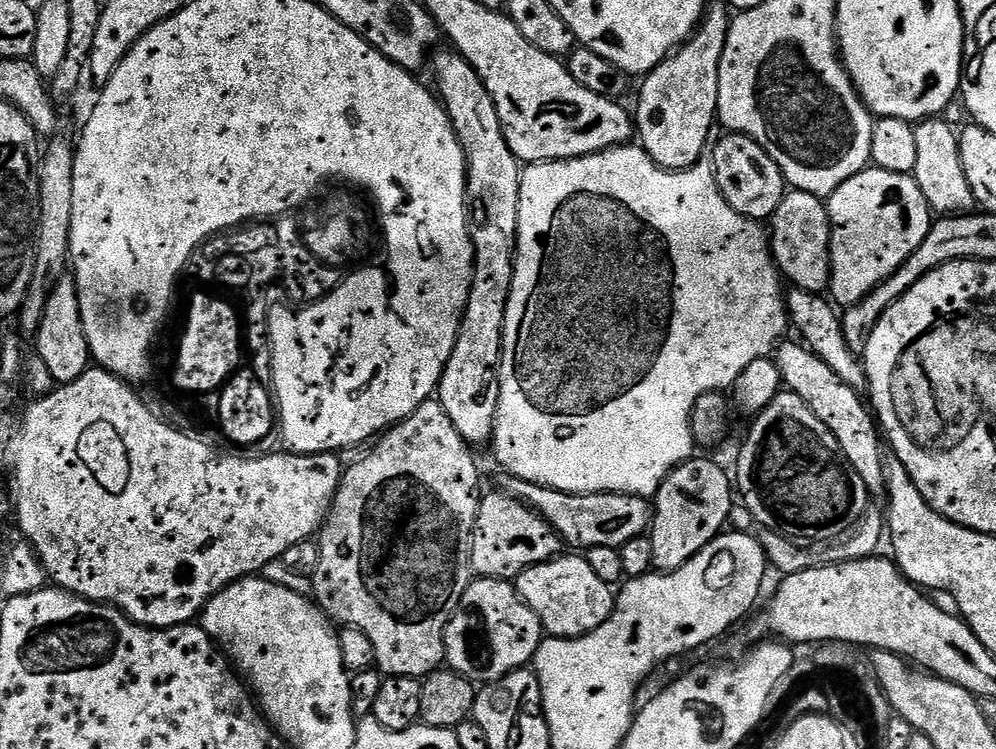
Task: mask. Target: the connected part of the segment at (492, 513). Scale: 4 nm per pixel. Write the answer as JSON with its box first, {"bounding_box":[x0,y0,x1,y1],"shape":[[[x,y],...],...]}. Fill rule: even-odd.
{"bounding_box":[472,491,562,582],"shape":[[[495,491],[480,502],[472,531],[472,570],[480,578],[512,582],[530,566],[561,555],[562,541],[534,509],[503,491]]]}

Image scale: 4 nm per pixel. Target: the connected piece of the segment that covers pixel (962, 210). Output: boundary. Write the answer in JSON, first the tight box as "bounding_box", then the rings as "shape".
{"bounding_box":[915,118,977,214],"shape":[[[944,118],[922,120],[915,125],[918,138],[918,166],[915,170],[916,181],[936,214],[968,214],[977,207],[966,170],[962,166],[960,138],[957,129],[952,129]]]}

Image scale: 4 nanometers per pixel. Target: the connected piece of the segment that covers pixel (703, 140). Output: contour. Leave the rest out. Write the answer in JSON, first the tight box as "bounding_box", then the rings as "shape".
{"bounding_box":[634,4,730,172],"shape":[[[715,4],[705,11],[700,27],[653,72],[643,77],[640,105],[636,112],[634,108],[634,130],[639,147],[659,168],[670,172],[682,172],[700,163],[710,144],[708,135],[712,132],[712,123],[715,125],[718,120],[718,74],[728,37],[730,12],[727,7]]]}

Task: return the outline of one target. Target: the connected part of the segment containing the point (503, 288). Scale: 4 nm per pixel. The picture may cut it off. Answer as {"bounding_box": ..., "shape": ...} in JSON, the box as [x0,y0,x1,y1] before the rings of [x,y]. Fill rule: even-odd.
{"bounding_box":[430,50,522,446],"shape":[[[455,50],[447,51],[437,51],[431,57],[430,68],[432,64],[432,76],[436,79],[435,91],[448,111],[452,124],[456,127],[460,144],[468,158],[468,206],[472,240],[476,243],[476,266],[470,298],[460,323],[460,333],[454,350],[450,354],[450,362],[446,362],[446,370],[440,379],[438,399],[446,410],[446,414],[450,414],[450,422],[454,422],[458,434],[462,434],[462,438],[469,446],[477,446],[476,444],[484,444],[487,440],[489,443],[496,431],[496,411],[500,397],[500,354],[504,347],[504,319],[516,269],[516,235],[518,234],[522,164],[516,159],[506,142],[502,122],[498,118],[498,106],[494,106],[494,98],[490,90],[486,90],[482,78],[474,70],[474,66],[470,66],[470,62],[462,53]]]}

